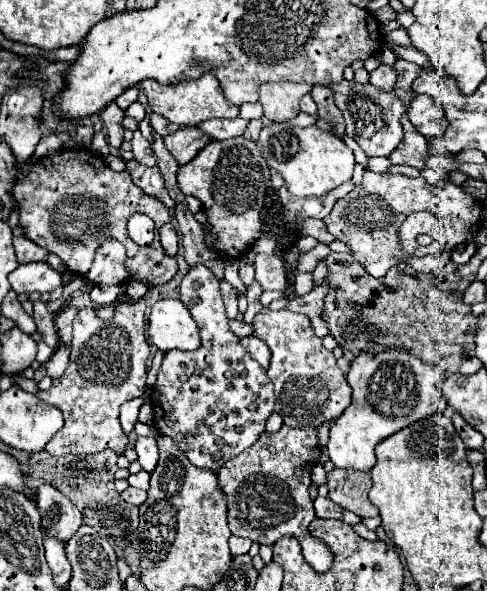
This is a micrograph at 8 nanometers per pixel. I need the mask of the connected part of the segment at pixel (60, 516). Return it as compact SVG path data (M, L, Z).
M52 484L36 488L36 504L42 516L42 528L60 540L68 540L82 526L82 512Z

